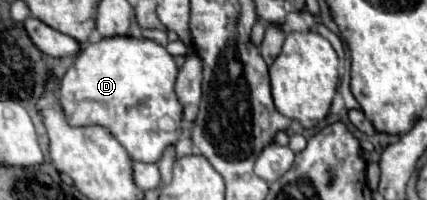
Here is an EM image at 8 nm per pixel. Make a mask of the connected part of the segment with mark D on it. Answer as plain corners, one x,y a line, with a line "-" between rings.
110,36
96,44
86,46
66,70
60,84
60,104
64,108
66,120
72,126
106,126
112,136
126,148
136,162
158,162
168,146
174,146
182,134
182,104
176,100
174,82
178,76
178,66
174,56
156,40
134,38
134,36

